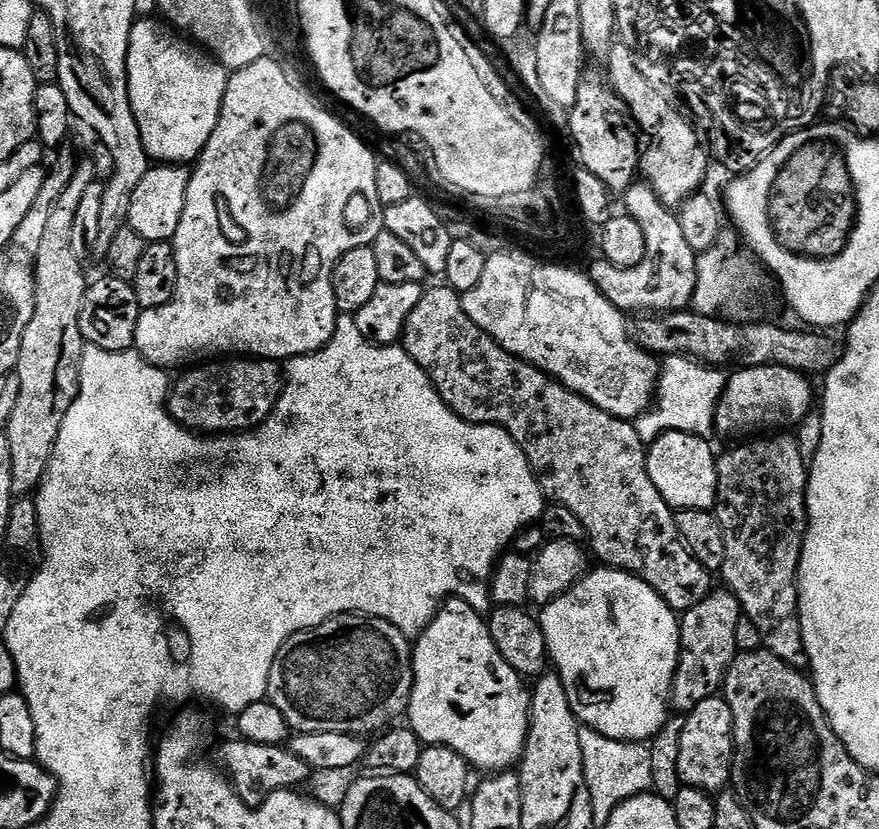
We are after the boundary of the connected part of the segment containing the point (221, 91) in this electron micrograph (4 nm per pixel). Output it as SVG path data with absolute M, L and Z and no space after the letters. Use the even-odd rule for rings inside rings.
M140 18L132 26L128 43L130 100L134 118L138 122L140 137L144 143L144 151L149 157L161 164L188 166L203 157L204 147L208 145L218 126L230 72L203 47L197 46L191 39L185 38L179 31L169 27L167 23L156 20Z

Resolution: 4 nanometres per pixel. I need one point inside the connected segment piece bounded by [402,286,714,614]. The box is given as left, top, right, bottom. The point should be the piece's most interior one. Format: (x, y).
(592, 462)

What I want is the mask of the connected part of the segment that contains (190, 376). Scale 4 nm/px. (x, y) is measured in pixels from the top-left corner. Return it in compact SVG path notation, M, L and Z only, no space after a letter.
M220 358L188 371L192 370L180 380L184 400L169 399L167 406L179 424L200 434L239 434L257 428L276 409L286 379L277 361L259 358Z

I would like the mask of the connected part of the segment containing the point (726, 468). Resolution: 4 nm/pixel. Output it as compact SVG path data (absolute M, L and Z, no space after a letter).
M768 434L740 442L716 461L718 494L714 509L726 538L726 562L722 577L735 592L743 615L749 616L762 634L767 651L801 670L808 668L804 639L800 633L800 555L808 529L808 470L800 453L797 437L792 434Z

